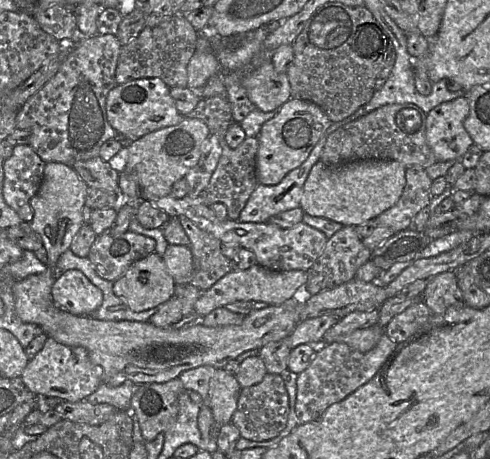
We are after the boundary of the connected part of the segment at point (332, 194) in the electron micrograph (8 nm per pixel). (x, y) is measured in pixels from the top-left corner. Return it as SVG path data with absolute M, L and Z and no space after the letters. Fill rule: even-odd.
M357 160L339 166L330 167L322 161L316 162L311 168L303 186L300 207L304 213L330 219L343 226L359 226L368 220L375 219L382 212L394 206L401 197L406 185L406 167L394 160Z

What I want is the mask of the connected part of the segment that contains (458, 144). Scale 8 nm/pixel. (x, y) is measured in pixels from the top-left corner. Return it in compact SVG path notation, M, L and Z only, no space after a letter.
M467 97L444 102L433 108L426 119L426 141L438 161L457 161L474 144L464 127L469 115Z

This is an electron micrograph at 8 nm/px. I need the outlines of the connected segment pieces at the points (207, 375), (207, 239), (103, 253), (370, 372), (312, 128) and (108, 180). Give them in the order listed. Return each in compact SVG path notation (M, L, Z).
M209 365L187 370L179 376L186 391L201 395L220 425L232 423L242 387L233 374L224 368Z
M178 217L178 220L190 240L193 256L191 284L205 291L232 271L231 259L222 254L219 239L200 229L186 217Z
M130 230L121 235L112 235L109 231L96 236L87 258L92 263L93 269L99 277L115 282L134 262L153 253L155 249L156 242L151 237Z
M384 333L377 345L368 352L360 352L344 342L335 341L316 346L310 365L297 377L296 415L299 424L317 420L327 408L353 393L370 381L386 362L397 344Z
M291 98L276 115L262 125L258 135L256 178L259 184L273 186L280 183L293 169L299 167L310 155L324 132L333 122L315 103Z
M99 156L77 161L73 168L88 187L119 193L119 173Z

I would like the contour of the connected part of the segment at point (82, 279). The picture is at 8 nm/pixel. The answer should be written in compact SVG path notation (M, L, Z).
M76 269L64 271L55 279L51 296L59 308L76 316L90 316L103 301L101 290Z

